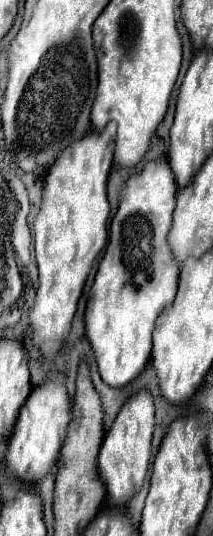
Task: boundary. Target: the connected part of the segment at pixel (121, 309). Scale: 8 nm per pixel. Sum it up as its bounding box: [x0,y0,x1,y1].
[86,158,180,388]

